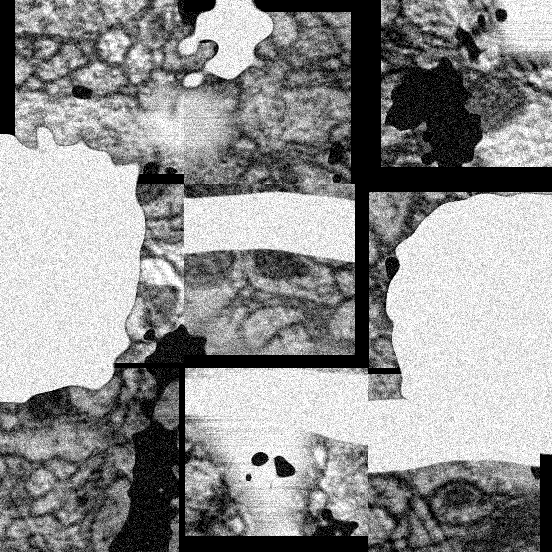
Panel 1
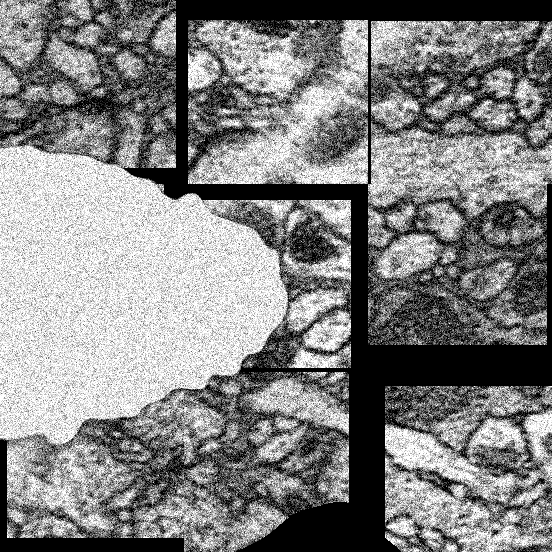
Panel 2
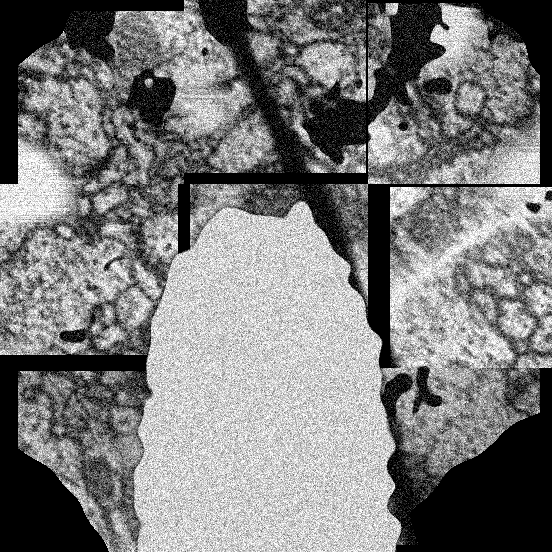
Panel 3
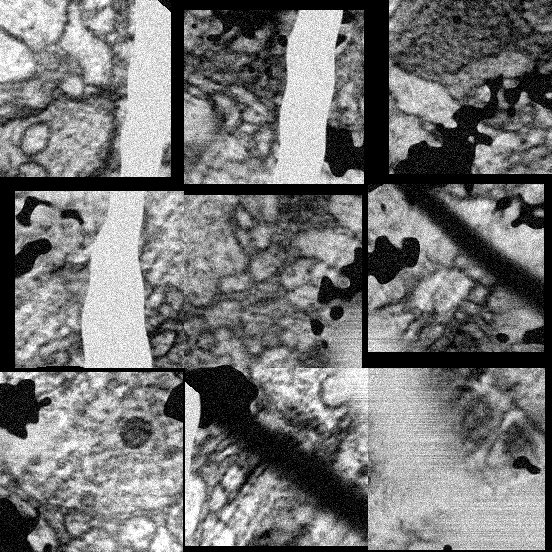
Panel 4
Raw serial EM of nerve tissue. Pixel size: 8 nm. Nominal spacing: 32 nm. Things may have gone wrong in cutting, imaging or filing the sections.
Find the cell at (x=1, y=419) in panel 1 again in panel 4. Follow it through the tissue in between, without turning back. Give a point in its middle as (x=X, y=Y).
(x=263, y=236)

